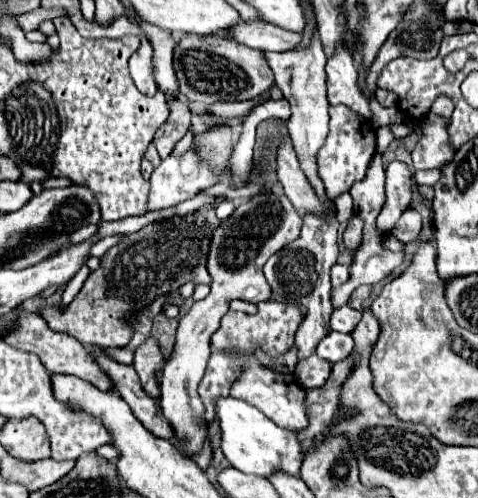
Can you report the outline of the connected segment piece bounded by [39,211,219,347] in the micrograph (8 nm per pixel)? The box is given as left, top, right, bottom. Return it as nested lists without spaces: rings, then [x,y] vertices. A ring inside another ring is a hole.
[[[215,211],[189,213],[185,217],[151,223],[145,229],[127,235],[101,257],[99,269],[87,277],[69,307],[45,307],[39,311],[39,317],[43,317],[51,329],[73,335],[83,345],[125,347],[131,339],[131,327],[125,321],[127,315],[145,307],[157,295],[179,289],[187,281],[211,281],[205,261],[207,243],[215,225],[219,225]]]

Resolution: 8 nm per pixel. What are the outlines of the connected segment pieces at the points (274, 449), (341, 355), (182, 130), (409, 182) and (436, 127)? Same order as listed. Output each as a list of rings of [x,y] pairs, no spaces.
[[[235,397],[215,399],[215,419],[221,427],[221,449],[227,461],[249,475],[269,477],[273,471],[285,471],[289,475],[299,475],[301,467],[301,443],[293,431],[287,431],[267,419],[257,407]]]
[[[329,331],[329,333],[319,341],[315,353],[317,353],[321,359],[325,359],[325,361],[335,363],[335,361],[347,359],[349,353],[351,353],[351,349],[353,349],[353,341],[351,341],[349,335],[339,333],[339,331]]]
[[[179,95],[169,97],[167,107],[169,107],[169,117],[163,125],[159,125],[155,139],[153,139],[161,159],[171,153],[173,145],[189,131],[189,125],[191,125],[191,111],[183,97],[179,97]]]
[[[391,163],[385,169],[385,203],[375,221],[377,231],[381,235],[389,233],[403,215],[403,211],[411,205],[411,195],[415,187],[413,175],[409,167],[397,167],[397,165],[399,163]]]
[[[429,113],[427,117],[423,117],[421,125],[423,125],[423,139],[417,143],[413,151],[415,171],[445,167],[453,159],[451,145],[447,145],[445,121],[435,113]]]

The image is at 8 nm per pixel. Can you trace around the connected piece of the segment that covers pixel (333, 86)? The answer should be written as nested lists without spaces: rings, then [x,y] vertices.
[[[337,43],[335,53],[327,59],[327,97],[331,105],[347,105],[361,117],[371,117],[367,97],[357,87],[353,55],[345,43]]]

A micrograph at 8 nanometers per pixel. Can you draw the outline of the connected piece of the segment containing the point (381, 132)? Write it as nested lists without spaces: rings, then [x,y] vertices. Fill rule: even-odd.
[[[379,127],[379,129],[377,129],[377,153],[383,155],[385,149],[389,147],[389,143],[391,143],[393,139],[395,139],[395,137],[393,137],[393,133],[389,131],[389,127]]]

